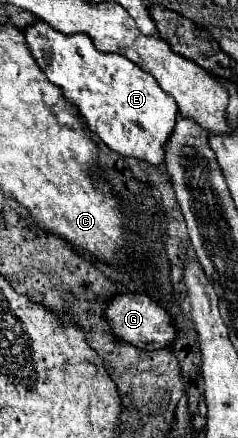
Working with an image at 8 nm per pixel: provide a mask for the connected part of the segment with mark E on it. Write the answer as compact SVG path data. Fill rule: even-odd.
M36 20L28 24L24 28L24 36L40 68L44 68L48 80L60 86L64 90L64 96L78 106L88 128L94 134L98 134L102 142L106 142L114 152L122 156L134 156L154 166L164 160L164 148L176 124L178 106L172 96L162 92L158 82L152 78L152 74L144 72L142 68L138 68L134 62L130 62L122 54L102 54L100 50L96 50L96 46L92 44L92 38L88 38L86 34L72 34L72 36L60 34L54 28L50 28L50 24L46 24L44 20Z

